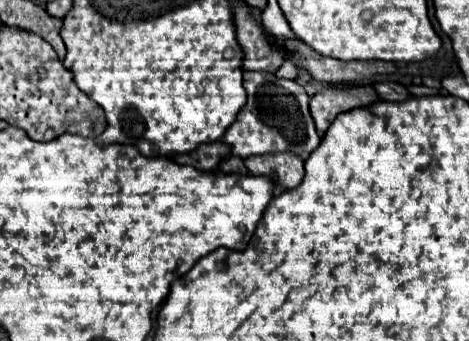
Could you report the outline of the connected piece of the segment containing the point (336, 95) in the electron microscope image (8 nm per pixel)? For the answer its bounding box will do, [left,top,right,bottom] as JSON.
[310,87,380,131]

